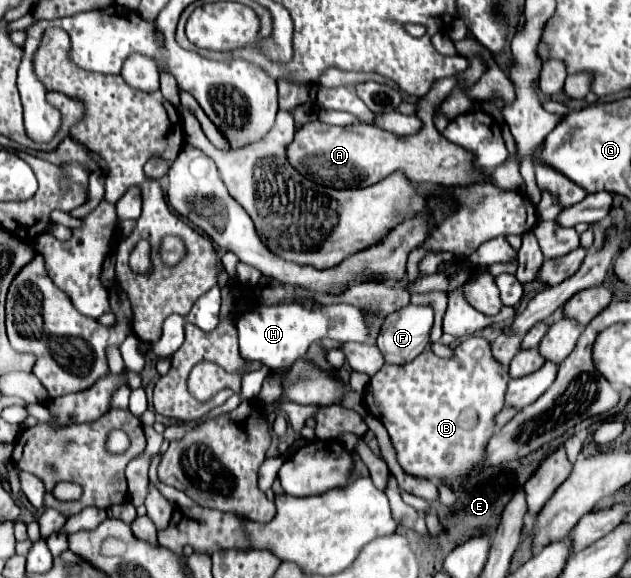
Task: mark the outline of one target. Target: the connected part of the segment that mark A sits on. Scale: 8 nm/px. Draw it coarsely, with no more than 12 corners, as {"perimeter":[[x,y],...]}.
{"perimeter":[[437,80],[414,136],[370,124],[300,126],[288,162],[328,188],[392,172],[468,186],[486,178],[433,115],[457,85]]}

